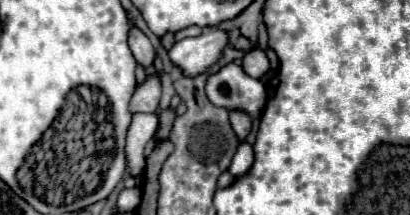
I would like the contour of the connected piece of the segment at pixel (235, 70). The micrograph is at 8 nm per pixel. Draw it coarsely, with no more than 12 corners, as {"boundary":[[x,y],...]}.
{"boundary":[[229,63],[207,79],[213,105],[259,117],[263,83]]}

